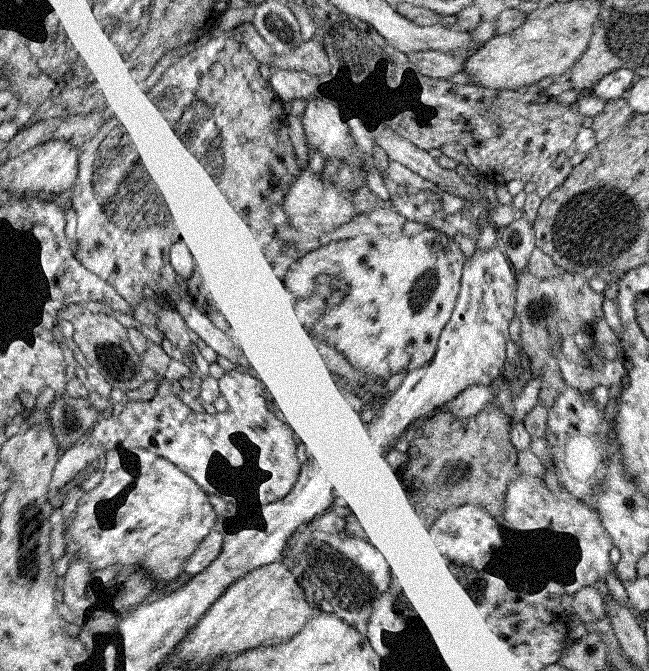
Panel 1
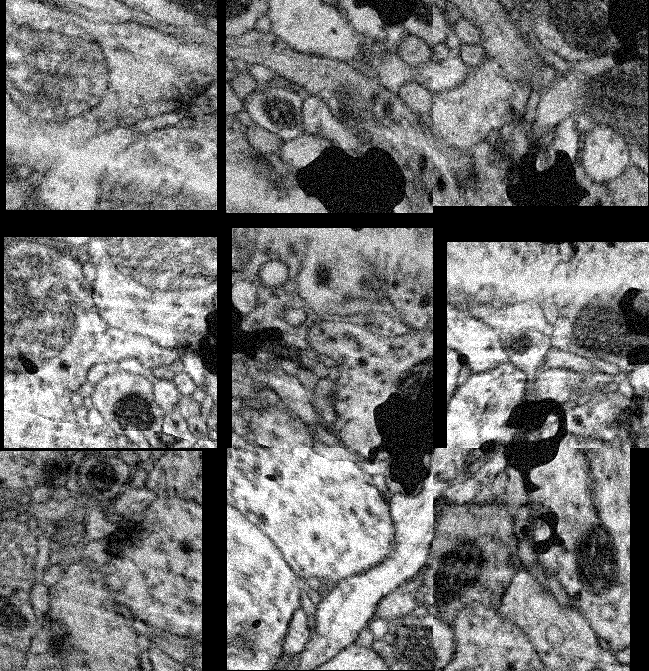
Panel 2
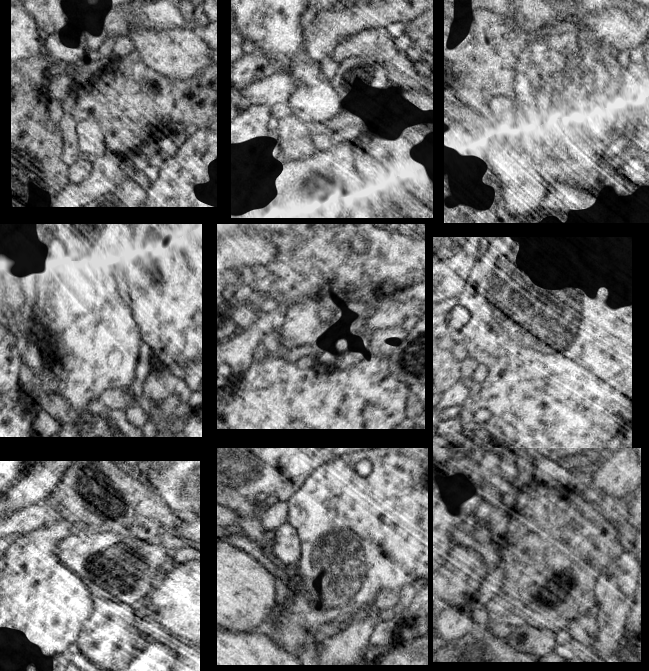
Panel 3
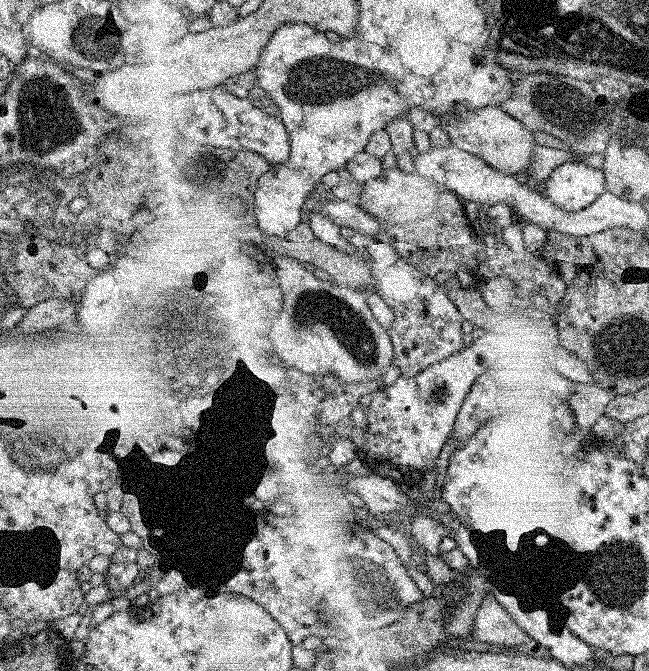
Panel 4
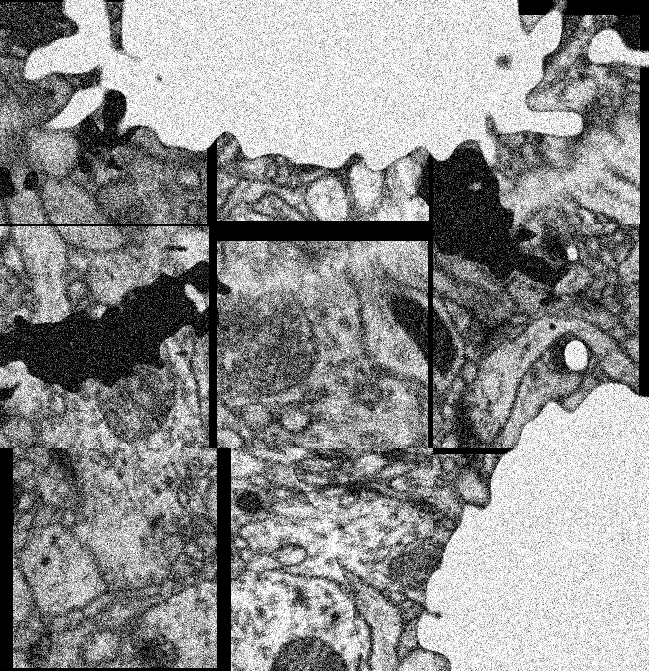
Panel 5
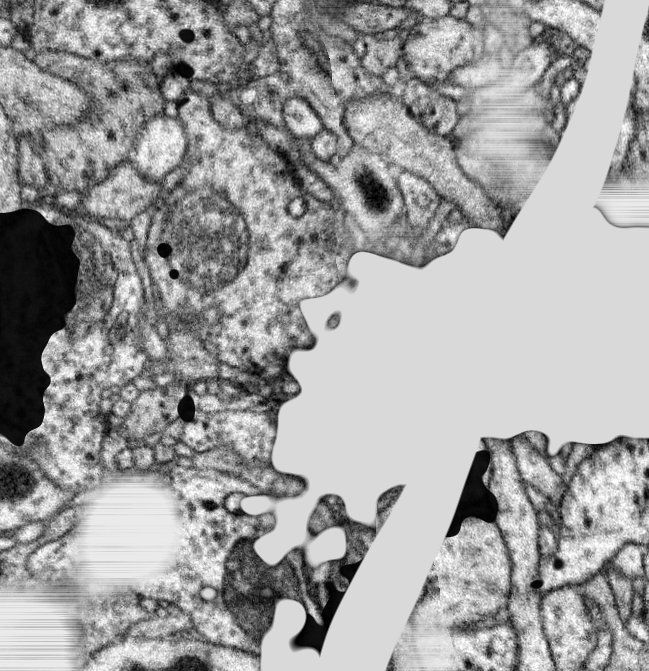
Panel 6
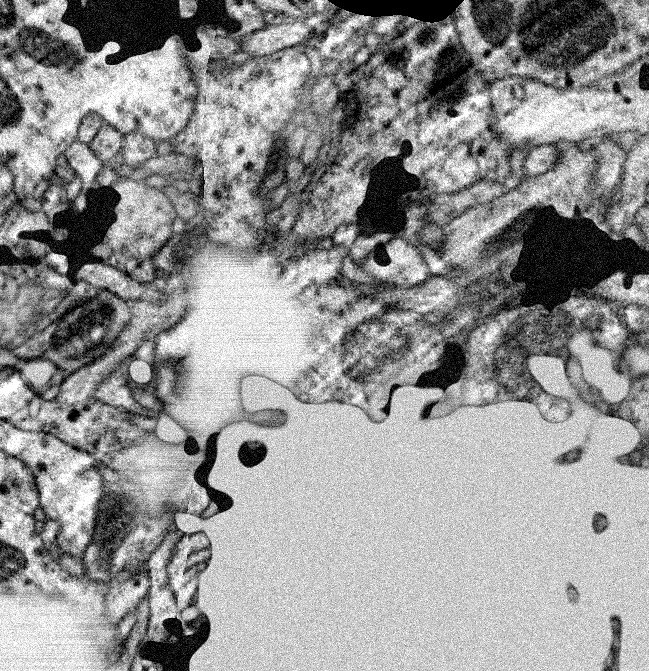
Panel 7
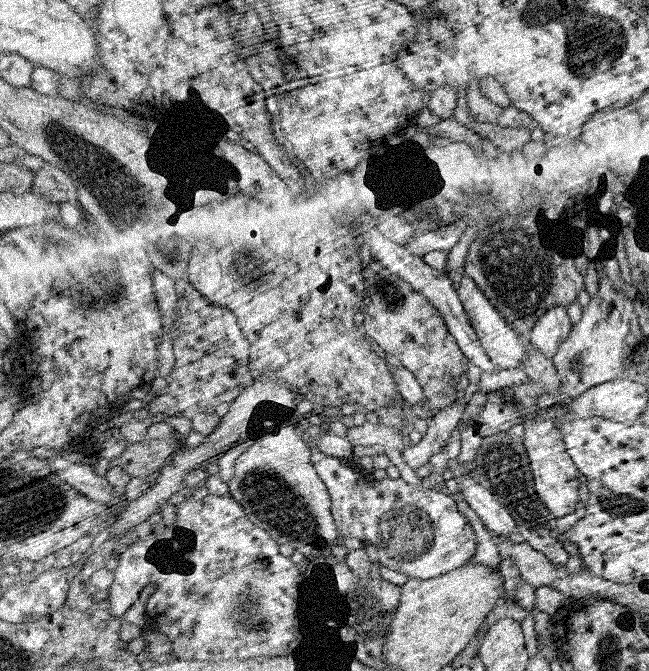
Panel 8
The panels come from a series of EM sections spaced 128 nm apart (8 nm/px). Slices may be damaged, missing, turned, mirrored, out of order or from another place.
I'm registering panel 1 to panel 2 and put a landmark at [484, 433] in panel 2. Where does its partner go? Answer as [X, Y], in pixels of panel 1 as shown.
[486, 343]

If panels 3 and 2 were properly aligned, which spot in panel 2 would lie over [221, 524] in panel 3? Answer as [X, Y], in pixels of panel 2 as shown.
[372, 621]

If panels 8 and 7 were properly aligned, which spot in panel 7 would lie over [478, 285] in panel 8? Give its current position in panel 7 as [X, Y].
[125, 341]

